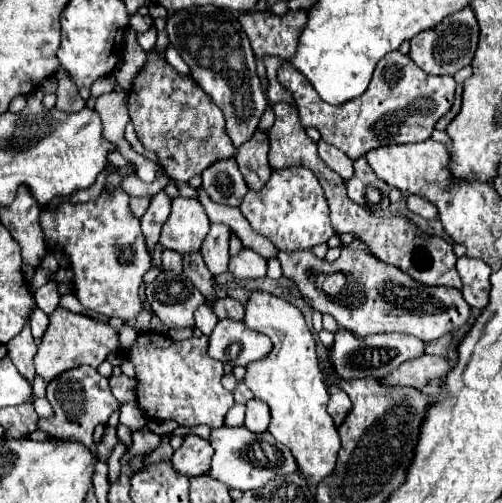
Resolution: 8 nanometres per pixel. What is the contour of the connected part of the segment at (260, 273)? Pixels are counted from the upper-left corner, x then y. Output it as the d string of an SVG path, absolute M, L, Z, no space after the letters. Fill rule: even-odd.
M242 250L240 254L230 258L228 272L236 278L264 278L266 276L266 258L256 254L254 250Z

